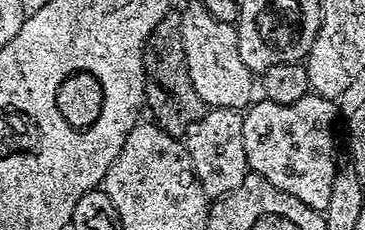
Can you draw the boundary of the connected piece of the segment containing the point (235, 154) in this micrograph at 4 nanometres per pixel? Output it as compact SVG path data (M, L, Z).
M211 108L203 118L193 124L185 136L185 145L197 180L208 199L218 200L232 194L247 179L249 167L243 139L243 114L233 110Z

